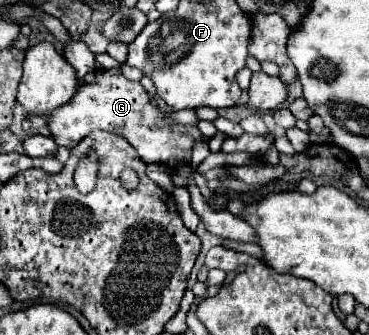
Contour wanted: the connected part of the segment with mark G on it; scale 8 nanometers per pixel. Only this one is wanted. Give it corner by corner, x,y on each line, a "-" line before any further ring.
105,69
97,71
95,83
81,85
69,105
55,109
49,115
49,129
57,145
71,149
83,137
97,129
113,131
125,137
139,153
145,163
161,163
169,171
177,171
181,167
191,165
191,151
195,143
209,143
195,125
169,125
161,119
157,107
149,103
147,91
139,81
125,79
119,69

